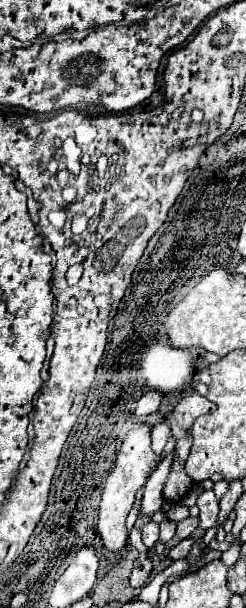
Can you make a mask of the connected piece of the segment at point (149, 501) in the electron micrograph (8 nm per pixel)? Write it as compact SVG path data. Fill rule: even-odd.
M169 453L157 465L157 469L149 475L149 479L145 481L145 485L143 485L143 497L141 497L141 503L139 503L139 515L149 517L149 515L157 513L163 507L161 489L163 489L163 483L167 479L167 471L171 467L171 459L173 459L173 453Z

